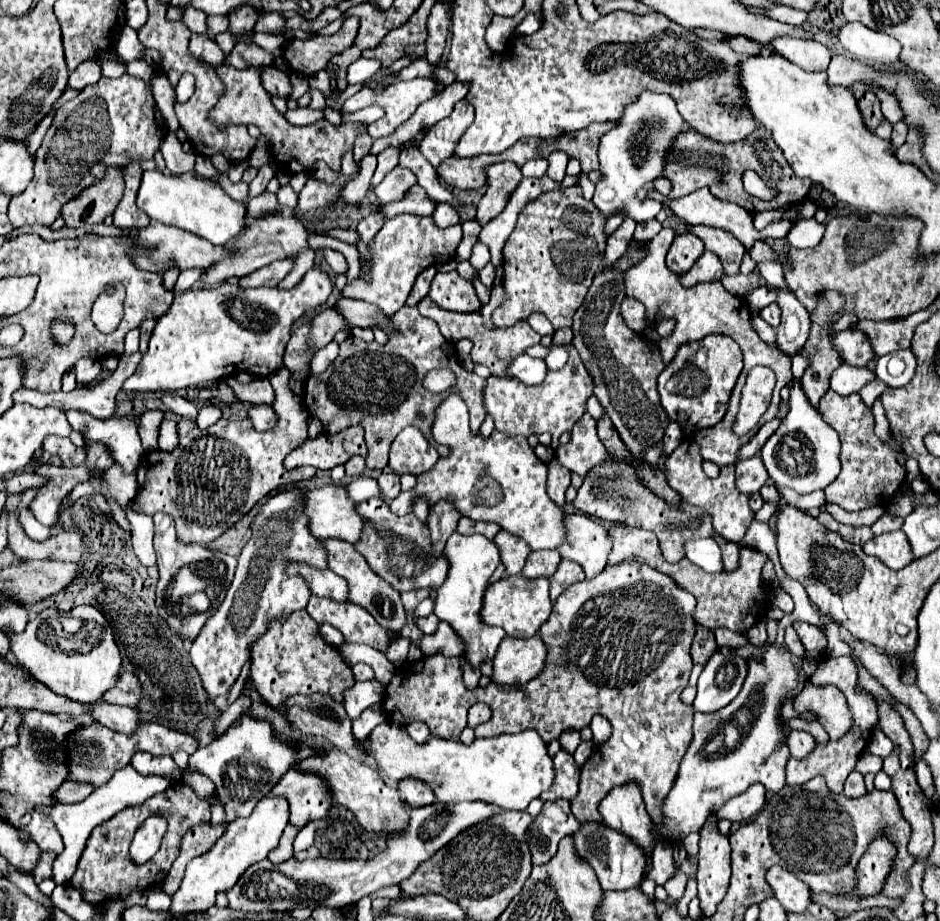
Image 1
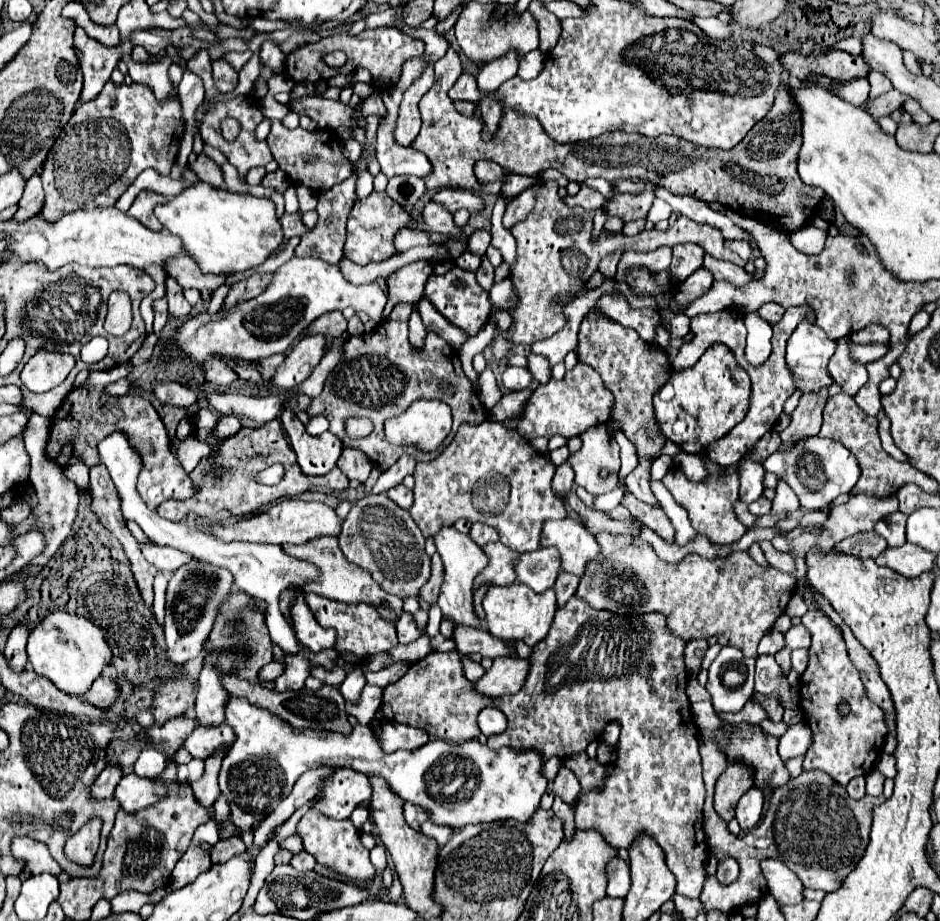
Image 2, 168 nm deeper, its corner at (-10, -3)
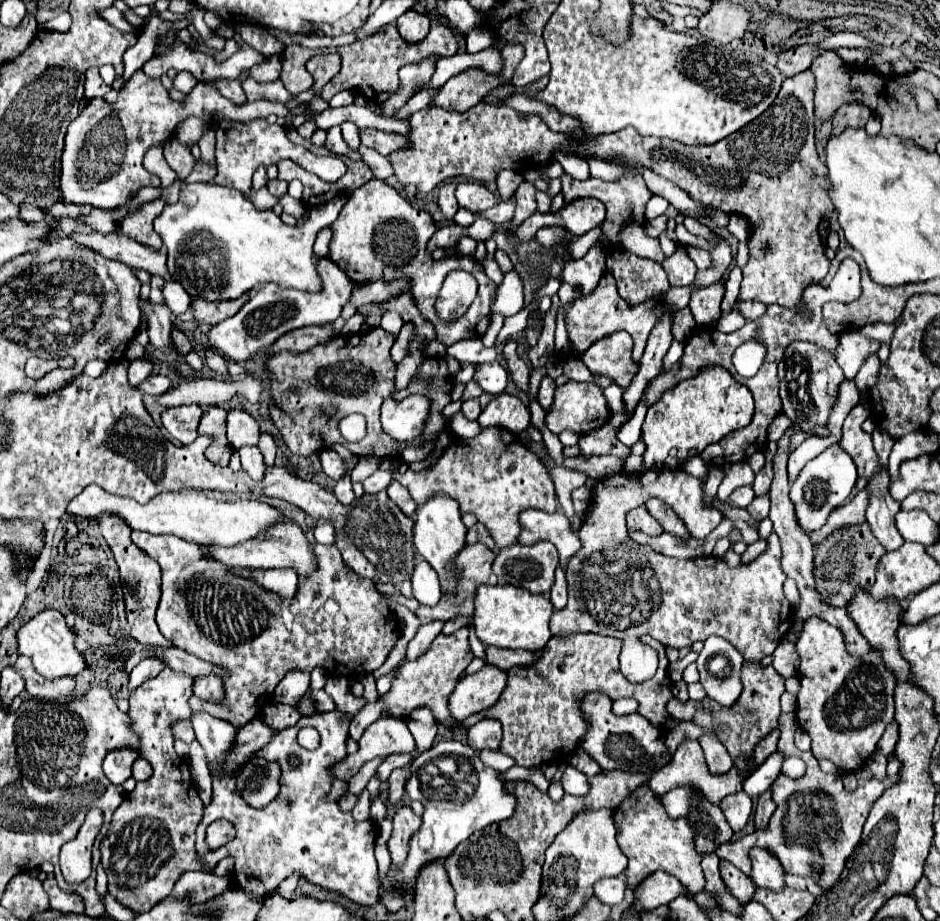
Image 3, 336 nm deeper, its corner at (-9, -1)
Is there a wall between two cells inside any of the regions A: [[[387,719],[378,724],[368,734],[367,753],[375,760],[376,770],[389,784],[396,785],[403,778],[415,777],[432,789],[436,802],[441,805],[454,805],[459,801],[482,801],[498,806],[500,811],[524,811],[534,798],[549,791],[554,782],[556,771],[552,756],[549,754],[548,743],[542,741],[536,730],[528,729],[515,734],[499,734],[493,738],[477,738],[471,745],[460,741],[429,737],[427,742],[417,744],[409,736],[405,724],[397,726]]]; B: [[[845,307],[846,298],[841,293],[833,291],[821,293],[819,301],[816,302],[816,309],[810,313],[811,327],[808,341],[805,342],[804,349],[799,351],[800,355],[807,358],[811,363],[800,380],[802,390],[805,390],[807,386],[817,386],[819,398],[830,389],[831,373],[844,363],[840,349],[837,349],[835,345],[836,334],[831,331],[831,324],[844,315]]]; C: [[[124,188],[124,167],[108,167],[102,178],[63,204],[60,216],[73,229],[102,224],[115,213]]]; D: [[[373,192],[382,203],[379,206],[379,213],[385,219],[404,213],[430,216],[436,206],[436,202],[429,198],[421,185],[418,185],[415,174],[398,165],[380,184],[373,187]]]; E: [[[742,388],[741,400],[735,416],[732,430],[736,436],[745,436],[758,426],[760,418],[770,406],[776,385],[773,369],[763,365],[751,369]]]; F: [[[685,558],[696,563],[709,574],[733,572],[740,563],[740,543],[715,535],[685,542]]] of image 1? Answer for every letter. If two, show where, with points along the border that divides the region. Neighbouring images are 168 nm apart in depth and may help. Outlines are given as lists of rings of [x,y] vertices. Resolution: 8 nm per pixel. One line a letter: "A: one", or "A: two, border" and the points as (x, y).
A: one
B: one
C: one
D: two, border (416, 183), (398, 199), (382, 203)
E: one
F: two, border (714, 537), (720, 548), (724, 570)

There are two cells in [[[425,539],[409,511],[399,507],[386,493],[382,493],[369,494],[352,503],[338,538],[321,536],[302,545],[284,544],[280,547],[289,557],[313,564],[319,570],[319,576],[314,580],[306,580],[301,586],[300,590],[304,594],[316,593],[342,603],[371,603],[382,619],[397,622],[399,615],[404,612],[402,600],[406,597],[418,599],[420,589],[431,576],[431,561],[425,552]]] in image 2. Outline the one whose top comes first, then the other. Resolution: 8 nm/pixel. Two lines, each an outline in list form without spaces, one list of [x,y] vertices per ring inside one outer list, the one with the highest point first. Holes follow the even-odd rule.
[[[386,493],[369,494],[359,501],[354,501],[338,535],[339,549],[347,561],[367,570],[379,588],[402,600],[406,597],[418,599],[420,589],[427,584],[431,576],[431,561],[425,552],[425,539],[409,511],[396,505]]]
[[[321,536],[302,543],[302,545],[284,544],[280,547],[289,557],[313,564],[319,570],[319,576],[314,580],[306,580],[301,586],[300,590],[304,594],[316,593],[316,595],[322,595],[322,597],[334,601],[342,601],[342,603],[371,603],[377,608],[382,619],[386,621],[397,622],[399,615],[404,612],[403,601],[400,597],[390,595],[383,588],[379,588],[379,585],[375,583],[373,576],[367,570],[347,561],[345,555],[339,549],[338,538]]]

